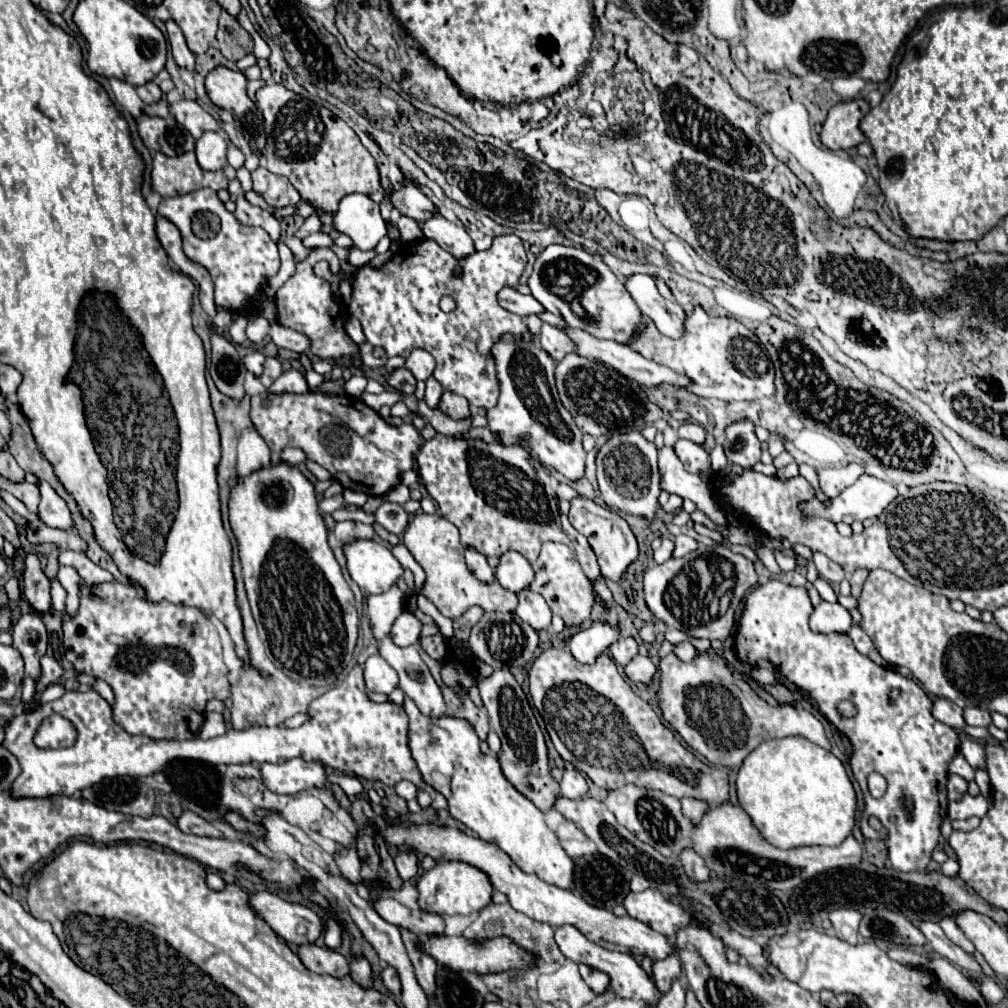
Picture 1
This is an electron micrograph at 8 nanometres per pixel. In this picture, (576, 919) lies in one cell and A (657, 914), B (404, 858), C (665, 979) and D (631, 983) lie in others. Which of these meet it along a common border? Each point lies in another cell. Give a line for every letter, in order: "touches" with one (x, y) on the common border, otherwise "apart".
A: touches (650, 927)
B: touches (411, 849)
C: touches (665, 957)
D: touches (596, 942)

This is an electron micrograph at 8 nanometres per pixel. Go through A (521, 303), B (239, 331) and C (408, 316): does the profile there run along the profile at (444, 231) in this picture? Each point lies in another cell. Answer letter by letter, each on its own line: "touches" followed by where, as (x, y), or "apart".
A: apart
B: apart
C: touches (442, 248)

